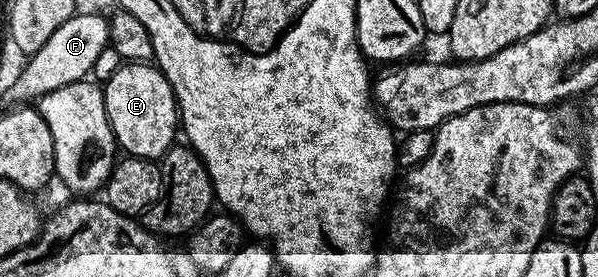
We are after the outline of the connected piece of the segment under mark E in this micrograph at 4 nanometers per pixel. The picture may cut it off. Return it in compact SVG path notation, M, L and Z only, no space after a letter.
M124 62L102 87L106 114L117 145L129 156L155 161L163 158L178 140L178 109L174 90L159 68L151 63Z

